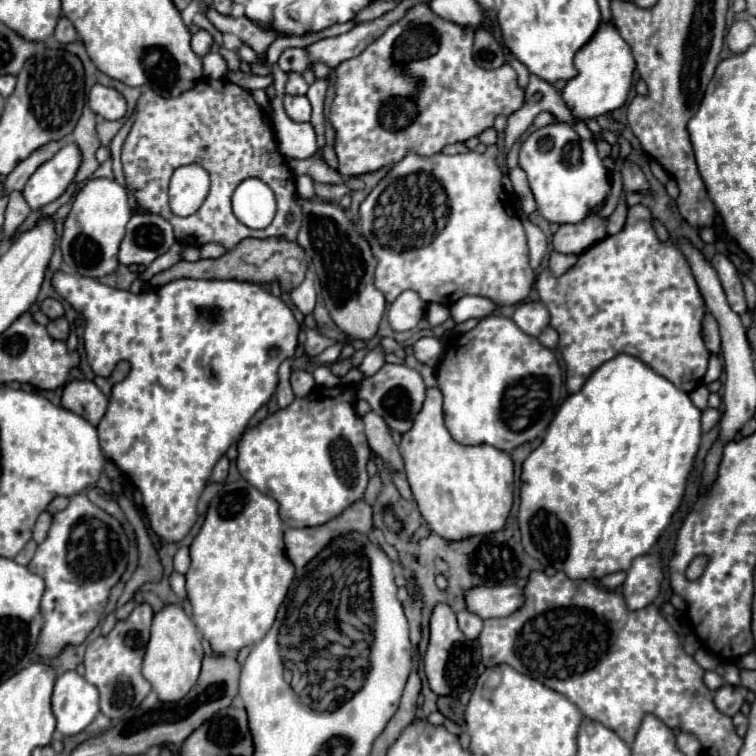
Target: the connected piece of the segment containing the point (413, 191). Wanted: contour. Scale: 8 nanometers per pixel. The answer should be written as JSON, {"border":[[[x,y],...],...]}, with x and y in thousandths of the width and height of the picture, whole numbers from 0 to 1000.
{"border":[[[646,193],[638,204],[630,198],[601,206],[582,201],[571,204],[571,209],[556,209],[550,201],[540,201],[476,270],[479,310],[500,344],[495,378],[508,389],[513,402],[534,384],[550,384],[558,397],[587,405],[598,405],[616,389],[640,392],[659,405],[677,405],[698,394],[709,362],[698,349],[693,299],[672,270],[656,206],[656,193]]]}

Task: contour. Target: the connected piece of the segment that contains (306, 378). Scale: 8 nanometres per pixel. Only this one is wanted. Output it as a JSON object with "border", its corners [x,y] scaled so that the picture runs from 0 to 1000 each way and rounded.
{"border":[[[386,489],[384,511],[389,516],[389,524],[402,526],[402,524],[410,521],[410,516],[418,511],[418,505],[415,505],[415,497],[410,492],[405,492],[405,489]]]}

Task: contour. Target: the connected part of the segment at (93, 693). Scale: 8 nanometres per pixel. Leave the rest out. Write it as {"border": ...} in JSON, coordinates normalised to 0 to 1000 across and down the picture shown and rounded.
{"border":[[[93,886],[74,897],[69,944],[74,950],[74,966],[82,974],[106,971],[122,958],[130,942],[130,913],[111,894]]]}

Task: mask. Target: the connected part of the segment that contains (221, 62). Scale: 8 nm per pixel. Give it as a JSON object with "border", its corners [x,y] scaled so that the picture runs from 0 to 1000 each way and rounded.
{"border":[[[278,69],[267,77],[267,93],[272,103],[296,103],[302,98],[302,87],[299,79],[288,71],[288,69]]]}

